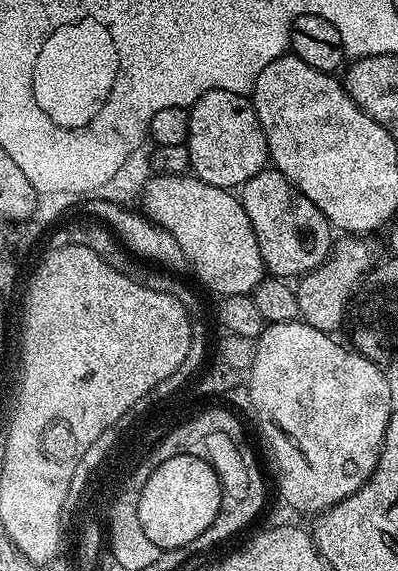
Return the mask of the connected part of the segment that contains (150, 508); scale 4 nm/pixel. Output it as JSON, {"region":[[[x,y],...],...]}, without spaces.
{"region":[[[180,455],[160,464],[139,492],[139,518],[144,533],[162,552],[190,546],[222,511],[222,485],[204,459]]]}

